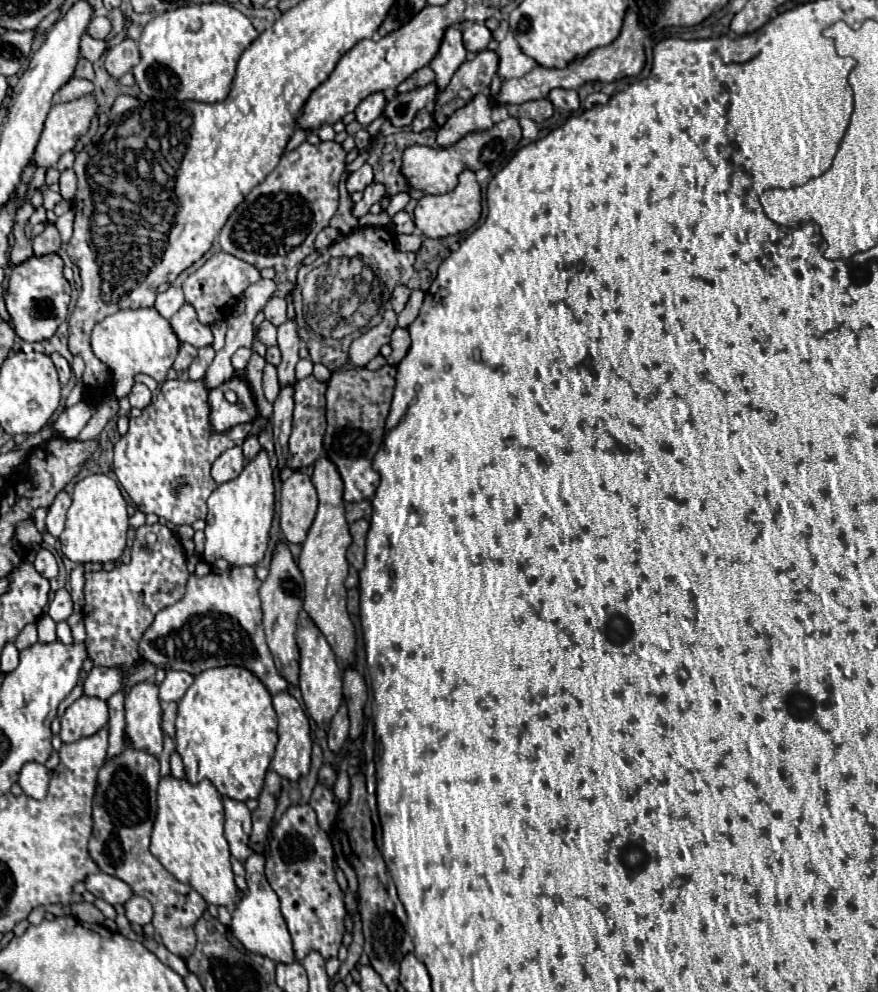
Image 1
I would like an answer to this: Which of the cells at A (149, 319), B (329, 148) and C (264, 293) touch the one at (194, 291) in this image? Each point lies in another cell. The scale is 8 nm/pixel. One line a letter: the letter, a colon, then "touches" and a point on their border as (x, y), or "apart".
A: apart
B: touches (241, 260)
C: touches (247, 287)

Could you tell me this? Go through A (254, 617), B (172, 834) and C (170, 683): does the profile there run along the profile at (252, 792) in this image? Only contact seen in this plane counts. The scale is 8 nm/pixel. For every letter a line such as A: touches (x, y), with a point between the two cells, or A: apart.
A: touches (243, 668)
B: touches (202, 780)
C: touches (186, 690)

